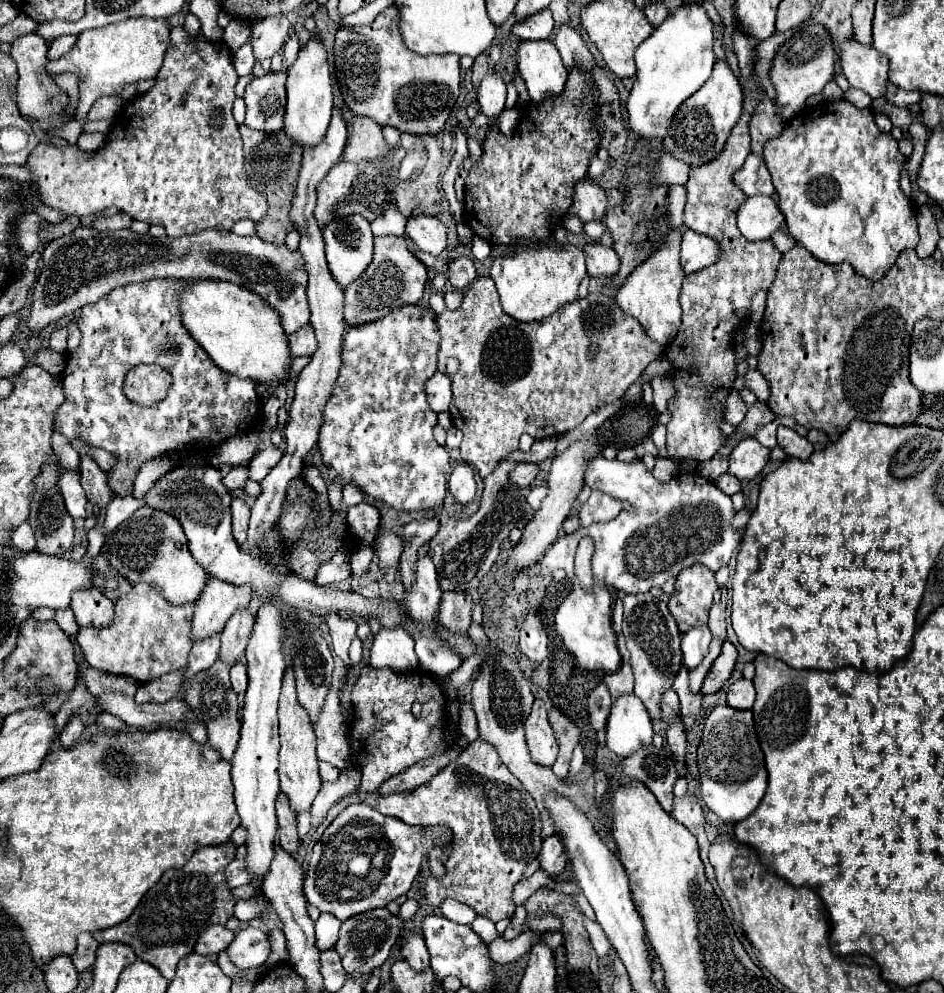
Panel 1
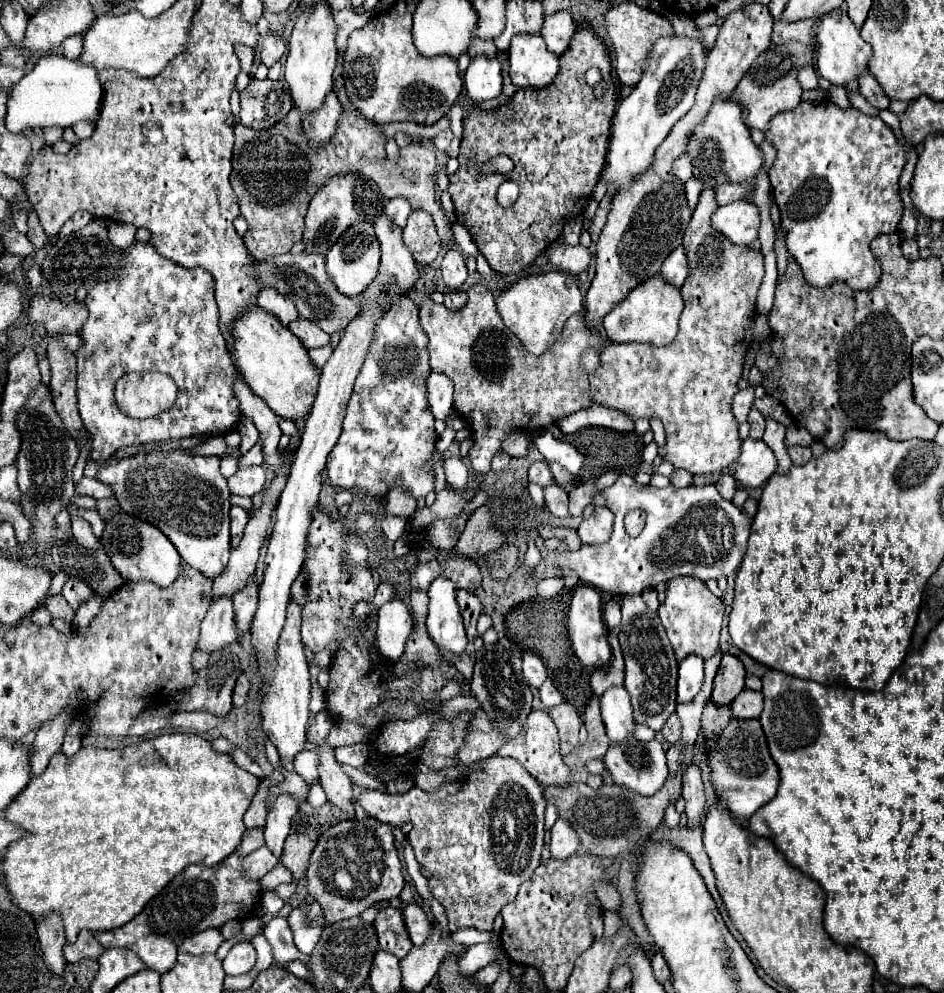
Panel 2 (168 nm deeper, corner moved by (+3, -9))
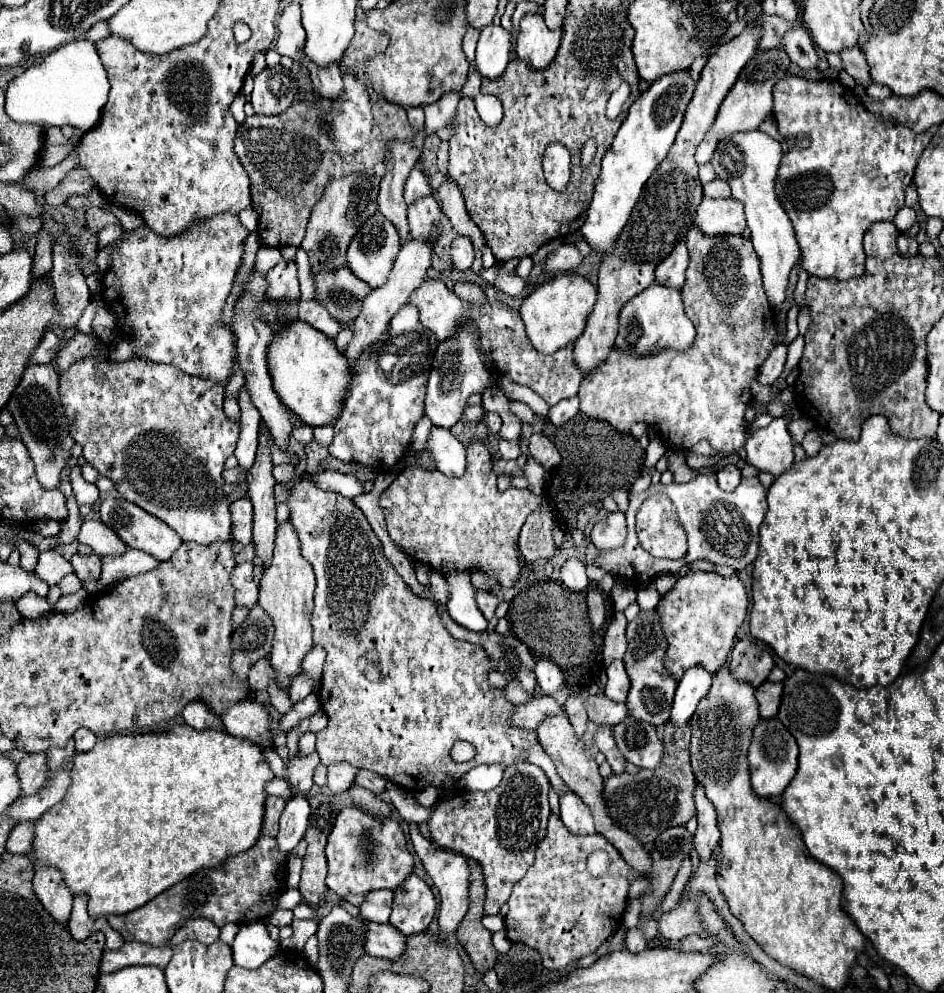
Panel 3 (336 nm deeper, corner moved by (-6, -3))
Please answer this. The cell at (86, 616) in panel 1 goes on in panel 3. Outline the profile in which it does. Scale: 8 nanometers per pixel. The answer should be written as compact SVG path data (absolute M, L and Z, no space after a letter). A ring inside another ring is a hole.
M73 554L71 564L75 568L75 574L81 580L85 580L85 578L99 578L101 576L101 556L97 556L97 554L89 554L89 556Z

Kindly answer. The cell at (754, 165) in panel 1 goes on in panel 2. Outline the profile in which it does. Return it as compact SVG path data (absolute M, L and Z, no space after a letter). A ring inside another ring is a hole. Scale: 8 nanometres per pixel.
M720 184L716 186L716 202L720 206L742 200L746 196L746 192L750 192L748 184Z

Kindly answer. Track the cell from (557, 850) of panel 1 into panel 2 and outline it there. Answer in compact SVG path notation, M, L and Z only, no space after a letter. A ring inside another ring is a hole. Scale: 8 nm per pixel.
M558 820L552 830L550 830L550 854L556 860L566 860L568 856L578 852L578 836L576 832L570 828L570 824L566 820Z

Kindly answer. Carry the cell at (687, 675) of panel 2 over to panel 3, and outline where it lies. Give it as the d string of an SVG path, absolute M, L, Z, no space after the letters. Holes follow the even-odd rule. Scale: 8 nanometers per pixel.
M699 666L689 668L685 672L685 676L681 678L681 682L677 684L673 704L671 704L669 722L675 726L687 724L689 718L693 716L699 700L707 694L709 688L711 688L711 674Z

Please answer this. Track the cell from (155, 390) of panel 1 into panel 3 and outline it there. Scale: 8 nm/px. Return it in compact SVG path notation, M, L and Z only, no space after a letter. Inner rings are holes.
M87 356L87 358L79 358L77 362L71 364L71 368L63 370L61 372L61 378L59 378L59 394L61 394L61 404L63 404L63 410L65 410L65 418L71 420L69 422L69 432L71 436L75 438L75 442L79 442L83 446L83 456L87 458L87 462L101 474L101 476L107 476L115 482L115 488L117 492L141 506L143 510L147 510L149 514L153 514L155 518L163 520L169 528L173 528L181 540L189 540L189 542L197 542L197 544L211 544L215 540L221 540L221 542L227 542L231 538L231 514L229 514L229 504L225 500L225 490L223 490L223 478L221 478L221 472L223 472L223 464L225 460L233 454L235 450L235 442L239 438L239 420L233 420L229 418L225 412L223 412L223 396L225 396L225 384L217 384L217 382L211 382L211 380L203 380L203 378L197 378L197 376L189 376L185 372L181 372L179 368L175 366L169 366L169 364L157 364L157 362L151 362L151 360L145 360L145 358L139 358L139 356L133 356L129 360L123 360L123 362L111 362L111 360L101 360L99 356Z

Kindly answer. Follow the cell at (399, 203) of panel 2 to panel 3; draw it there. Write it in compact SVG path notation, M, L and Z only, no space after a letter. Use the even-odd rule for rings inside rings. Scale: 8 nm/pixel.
M415 166L415 168L411 170L407 182L405 182L405 202L411 204L411 202L415 202L415 200L421 198L421 196L431 194L431 190L433 190L433 188L431 188L429 176L425 174L425 170L421 170L421 168Z

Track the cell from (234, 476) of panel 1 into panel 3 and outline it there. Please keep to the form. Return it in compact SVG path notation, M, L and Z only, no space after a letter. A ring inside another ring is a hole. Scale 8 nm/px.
M291 464L276 465L272 474L277 483L286 483L295 477L295 466Z

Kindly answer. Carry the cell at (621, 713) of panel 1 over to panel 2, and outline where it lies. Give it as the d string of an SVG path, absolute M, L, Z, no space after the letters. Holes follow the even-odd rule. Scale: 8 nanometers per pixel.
M624 688L606 690L600 698L600 708L610 744L622 744L624 740L634 736L636 720L634 720L630 696Z

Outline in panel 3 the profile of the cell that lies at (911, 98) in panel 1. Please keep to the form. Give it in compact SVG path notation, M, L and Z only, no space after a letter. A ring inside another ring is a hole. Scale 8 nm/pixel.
M853 46L851 50L845 50L845 52L841 54L841 66L843 66L843 70L845 70L849 76L853 76L855 80L863 82L865 88L871 84L869 66L867 66L867 62L865 62L863 52L861 52L857 46Z

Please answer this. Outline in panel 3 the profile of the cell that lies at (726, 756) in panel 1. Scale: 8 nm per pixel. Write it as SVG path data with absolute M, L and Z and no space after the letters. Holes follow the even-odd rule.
M777 718L761 720L753 732L753 742L749 746L749 766L751 766L753 790L763 798L781 796L797 772L797 760L799 760L799 748L791 732Z

